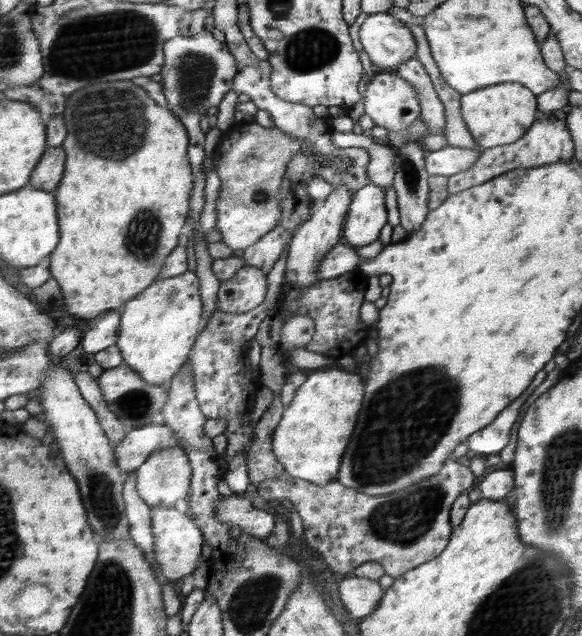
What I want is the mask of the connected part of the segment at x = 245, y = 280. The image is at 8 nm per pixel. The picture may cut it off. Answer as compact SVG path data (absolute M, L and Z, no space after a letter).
M244 265L236 271L236 276L221 281L217 292L218 310L240 314L256 308L266 296L266 276L262 269Z

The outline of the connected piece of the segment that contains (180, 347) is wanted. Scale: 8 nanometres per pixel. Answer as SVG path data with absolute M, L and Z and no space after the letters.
M195 271L165 278L147 286L124 303L122 332L115 346L122 351L123 365L152 386L167 384L187 364L191 349L202 333L203 299Z

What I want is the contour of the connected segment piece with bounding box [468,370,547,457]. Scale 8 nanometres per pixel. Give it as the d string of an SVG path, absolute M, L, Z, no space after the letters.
M540 370L524 394L518 396L510 406L506 406L490 425L468 438L468 448L485 457L490 454L498 454L508 444L510 430L516 424L520 408L530 398L534 390L544 382L546 376L546 370Z

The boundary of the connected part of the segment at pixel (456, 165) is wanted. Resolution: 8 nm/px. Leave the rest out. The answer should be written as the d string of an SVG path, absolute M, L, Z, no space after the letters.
M448 145L440 150L431 152L425 158L425 169L429 176L451 177L464 169L470 168L480 157L481 150L470 150Z

